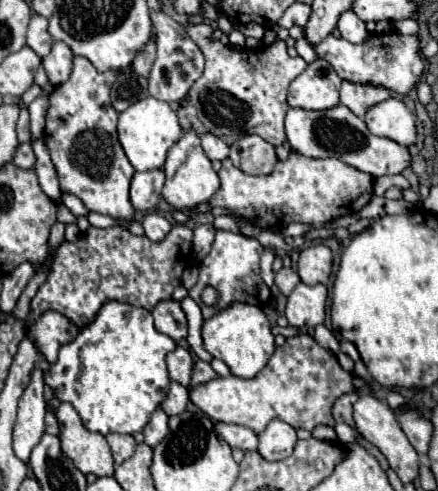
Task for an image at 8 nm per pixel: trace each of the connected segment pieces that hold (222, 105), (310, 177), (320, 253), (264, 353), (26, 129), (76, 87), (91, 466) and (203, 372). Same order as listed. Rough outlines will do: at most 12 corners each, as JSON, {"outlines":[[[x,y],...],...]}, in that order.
{"outlines":[[[280,39],[262,51],[210,41],[192,105],[216,137],[286,141],[288,85],[306,69]],[[290,153],[272,175],[222,161],[228,207],[262,229],[356,215],[374,179],[338,159]],[[326,245],[300,251],[298,275],[306,285],[328,283],[332,251]],[[256,305],[204,321],[204,349],[230,373],[256,377],[276,351]],[[18,99],[20,117],[16,123],[20,143],[30,141],[28,107]],[[74,57],[44,143],[60,187],[134,221],[110,103],[116,71]],[[60,403],[60,441],[86,475],[114,475],[104,435]],[[198,361],[192,371],[192,385],[218,377],[210,363]]]}

